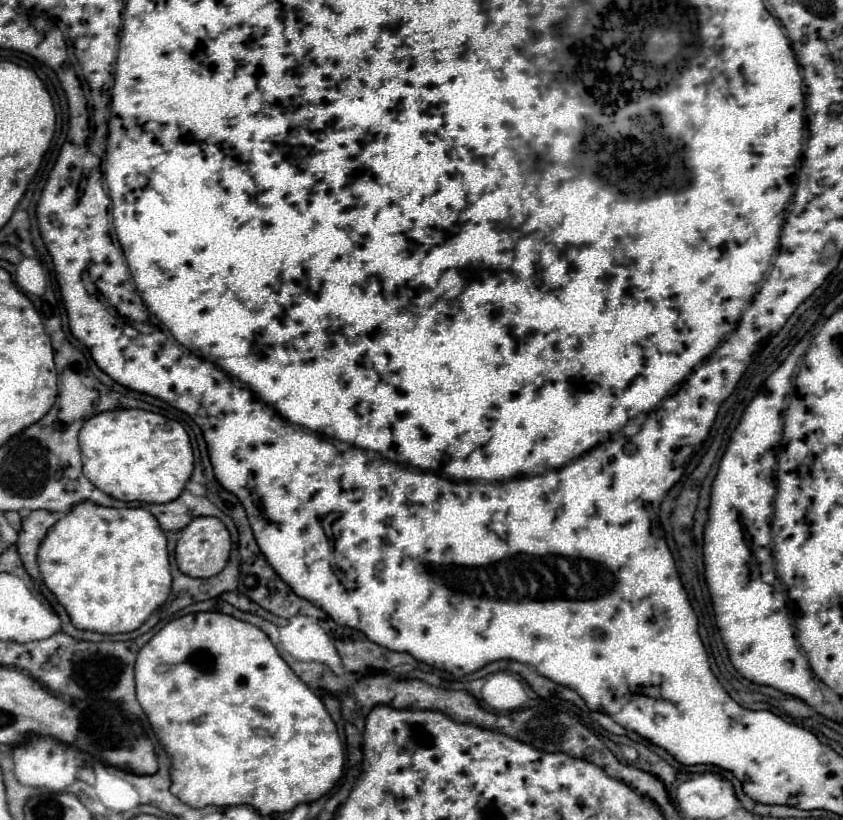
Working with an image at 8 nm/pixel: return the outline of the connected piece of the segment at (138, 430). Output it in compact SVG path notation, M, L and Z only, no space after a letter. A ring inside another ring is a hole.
M110 410L88 418L80 430L80 448L84 456L84 474L98 488L116 500L164 504L178 498L192 474L192 446L186 430L160 414L146 410Z

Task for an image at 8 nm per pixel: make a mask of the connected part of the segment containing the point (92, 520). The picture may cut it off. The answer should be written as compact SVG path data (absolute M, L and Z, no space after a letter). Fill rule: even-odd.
M94 502L76 504L48 530L38 550L38 568L44 584L70 614L72 624L100 634L122 634L140 628L168 598L172 584L166 536L156 518L144 508L106 508Z

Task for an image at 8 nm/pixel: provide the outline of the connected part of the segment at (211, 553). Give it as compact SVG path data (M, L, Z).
M194 518L182 532L180 538L176 542L176 564L180 568L180 572L184 572L186 576L192 578L210 578L216 576L228 562L230 556L230 534L226 530L226 526L218 520L218 518Z

